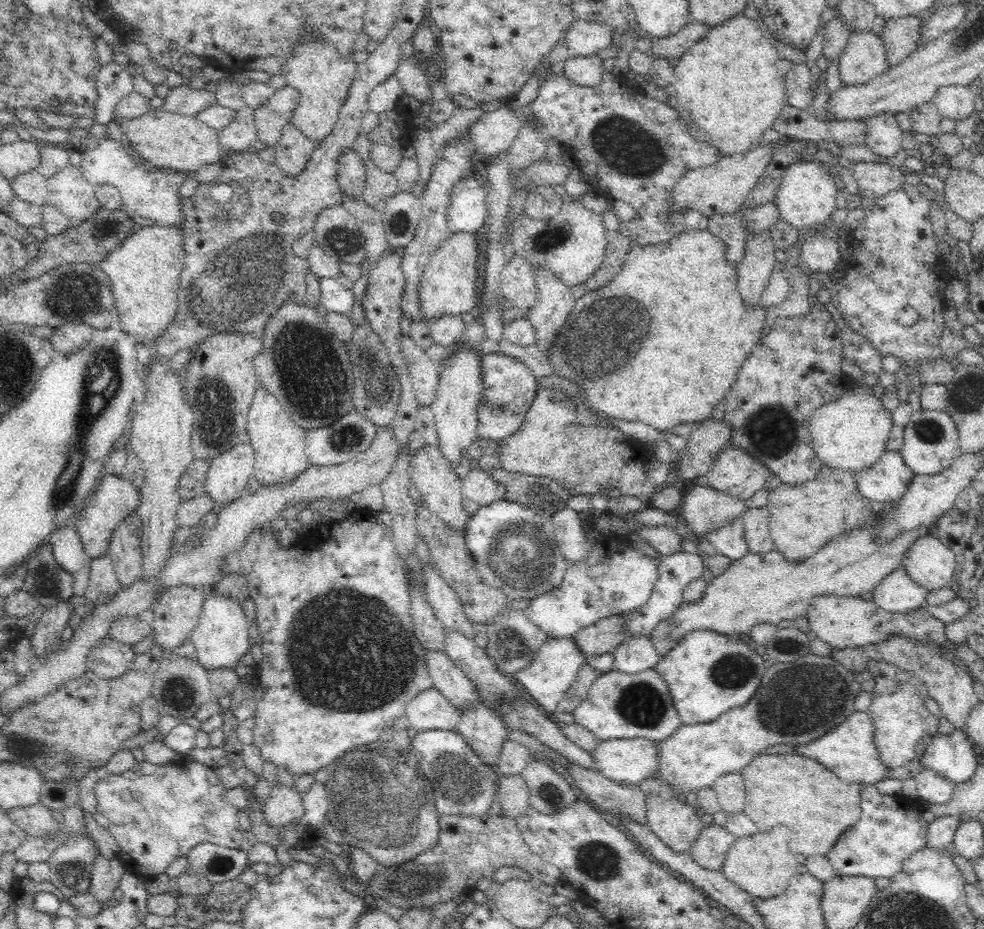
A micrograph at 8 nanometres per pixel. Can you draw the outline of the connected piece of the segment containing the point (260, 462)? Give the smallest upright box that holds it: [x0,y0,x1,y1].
[247,383,310,486]

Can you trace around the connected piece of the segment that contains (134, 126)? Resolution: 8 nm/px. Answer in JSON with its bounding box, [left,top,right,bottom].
[121,110,227,174]

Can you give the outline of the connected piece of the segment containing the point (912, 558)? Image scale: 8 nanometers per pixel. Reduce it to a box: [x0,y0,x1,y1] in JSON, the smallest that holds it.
[902,534,956,593]

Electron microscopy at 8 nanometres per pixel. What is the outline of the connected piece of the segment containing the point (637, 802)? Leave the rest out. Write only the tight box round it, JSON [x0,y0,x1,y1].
[562,760,647,825]

